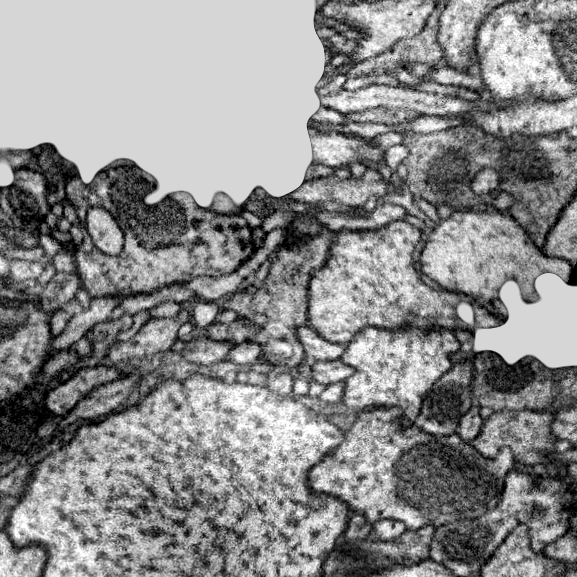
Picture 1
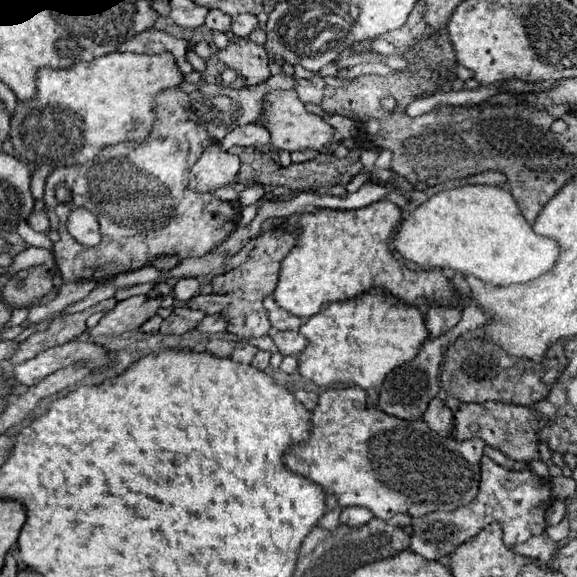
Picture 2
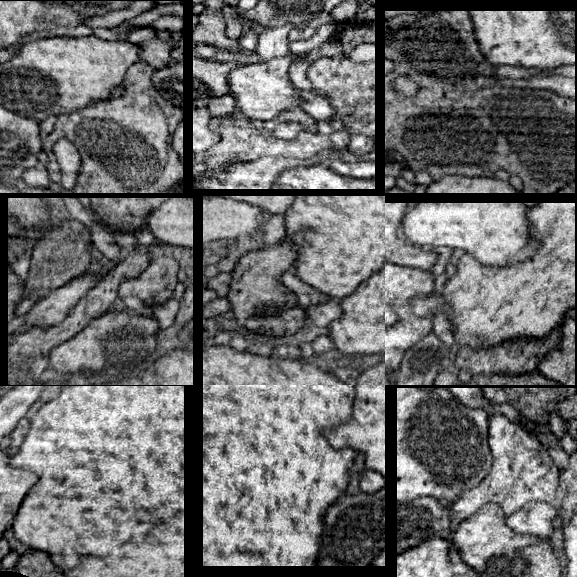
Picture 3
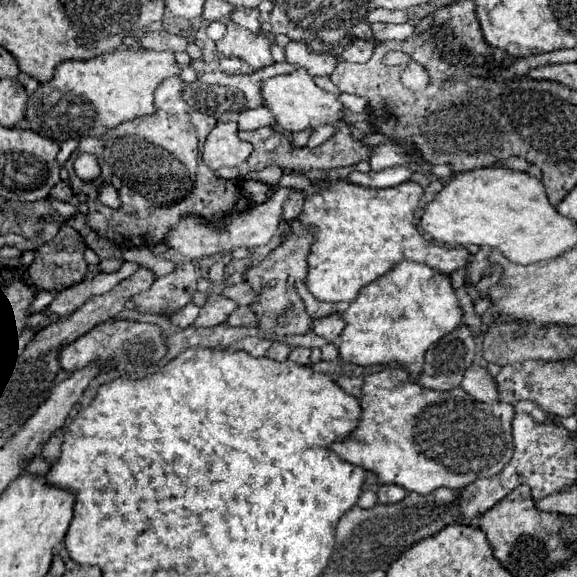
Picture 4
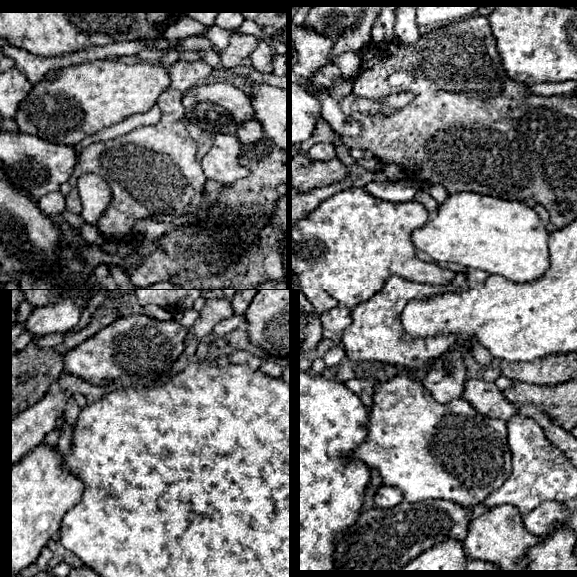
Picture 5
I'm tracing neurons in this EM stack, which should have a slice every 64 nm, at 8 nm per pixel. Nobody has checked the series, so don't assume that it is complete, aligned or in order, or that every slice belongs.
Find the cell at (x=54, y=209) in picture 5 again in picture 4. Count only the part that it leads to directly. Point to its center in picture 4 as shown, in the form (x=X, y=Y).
(x=62, y=192)

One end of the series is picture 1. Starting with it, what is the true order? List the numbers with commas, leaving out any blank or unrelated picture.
1, 2, 4, 3, 5

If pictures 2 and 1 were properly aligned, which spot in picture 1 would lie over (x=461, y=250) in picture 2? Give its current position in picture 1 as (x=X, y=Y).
(x=476, y=273)

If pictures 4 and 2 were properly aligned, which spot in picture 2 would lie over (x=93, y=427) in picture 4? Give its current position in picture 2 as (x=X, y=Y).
(x=50, y=437)

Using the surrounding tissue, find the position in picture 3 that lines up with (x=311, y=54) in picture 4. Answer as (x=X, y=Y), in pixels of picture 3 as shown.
(x=287, y=48)

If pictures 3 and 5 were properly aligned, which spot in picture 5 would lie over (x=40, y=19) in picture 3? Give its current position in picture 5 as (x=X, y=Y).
(x=79, y=47)

